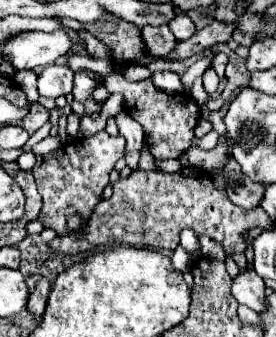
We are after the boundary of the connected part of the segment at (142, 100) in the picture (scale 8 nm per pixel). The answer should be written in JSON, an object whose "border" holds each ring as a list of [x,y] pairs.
{"border":[[[83,71],[83,73],[91,78],[101,77],[102,86],[108,89],[110,93],[120,91],[126,97],[124,111],[144,127],[146,135],[150,137],[150,153],[154,157],[158,157],[158,159],[178,159],[180,153],[190,149],[192,139],[194,139],[194,127],[200,119],[200,107],[196,105],[194,97],[190,93],[168,95],[168,93],[156,89],[152,79],[144,79],[140,83],[130,83],[122,77],[122,73],[110,73],[106,76],[91,71]]]}

